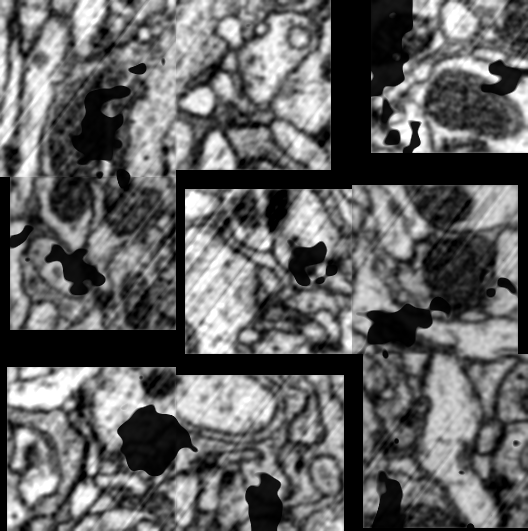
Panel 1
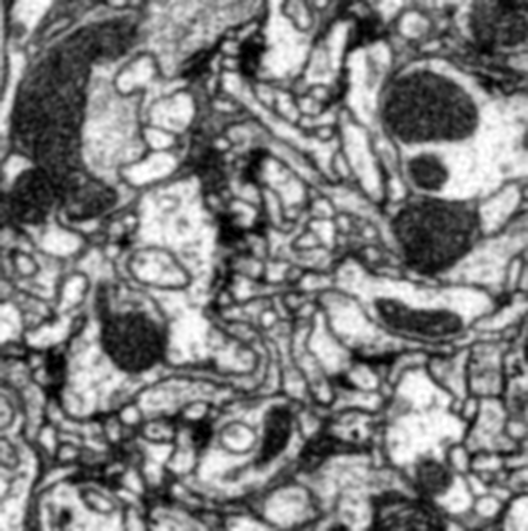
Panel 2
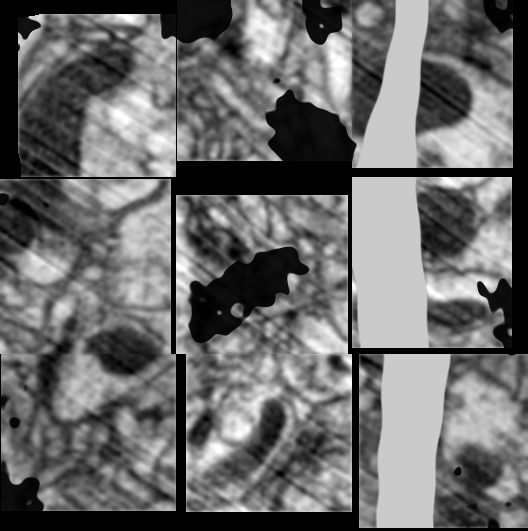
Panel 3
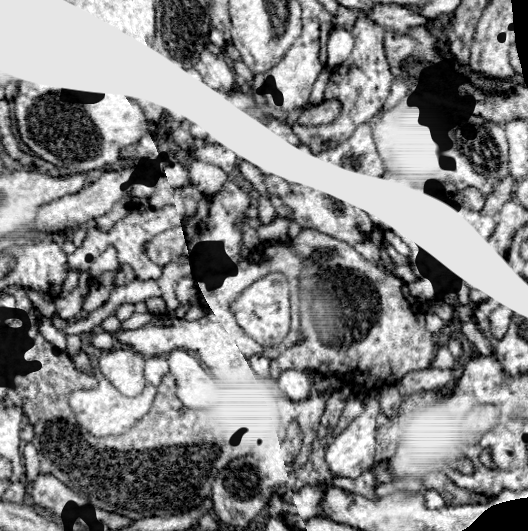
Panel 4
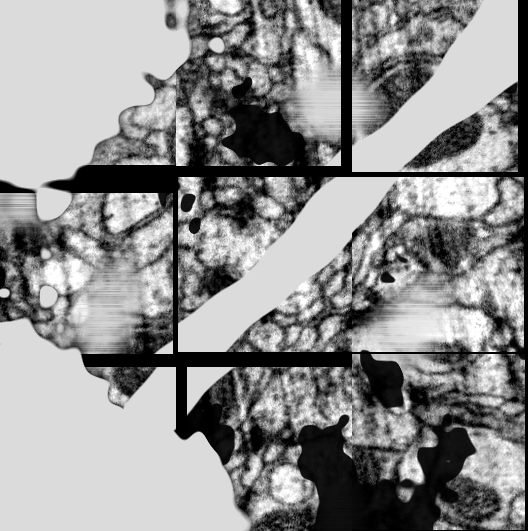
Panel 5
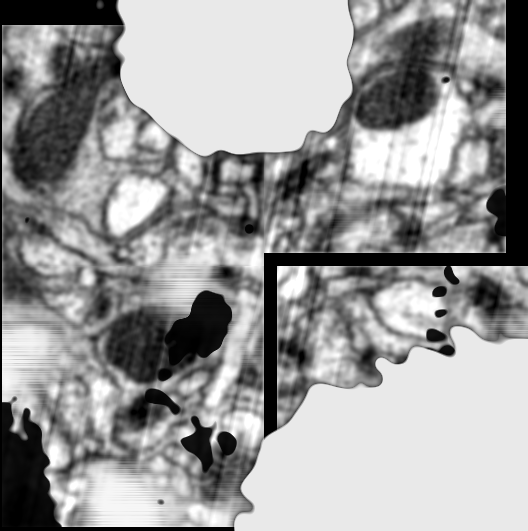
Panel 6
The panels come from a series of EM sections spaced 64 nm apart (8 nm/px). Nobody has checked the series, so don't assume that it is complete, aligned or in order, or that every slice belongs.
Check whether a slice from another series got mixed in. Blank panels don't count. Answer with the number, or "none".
none

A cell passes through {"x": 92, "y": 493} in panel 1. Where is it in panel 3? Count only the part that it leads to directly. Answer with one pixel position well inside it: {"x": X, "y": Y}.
{"x": 36, "y": 433}

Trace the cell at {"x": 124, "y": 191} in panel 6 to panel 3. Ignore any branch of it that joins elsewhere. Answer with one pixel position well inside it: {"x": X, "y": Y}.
{"x": 113, "y": 196}

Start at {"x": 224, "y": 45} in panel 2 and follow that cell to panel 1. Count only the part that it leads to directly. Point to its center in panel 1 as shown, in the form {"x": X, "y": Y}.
{"x": 229, "y": 63}

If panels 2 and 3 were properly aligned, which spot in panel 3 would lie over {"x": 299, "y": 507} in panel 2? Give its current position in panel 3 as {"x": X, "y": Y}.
{"x": 296, "y": 494}

